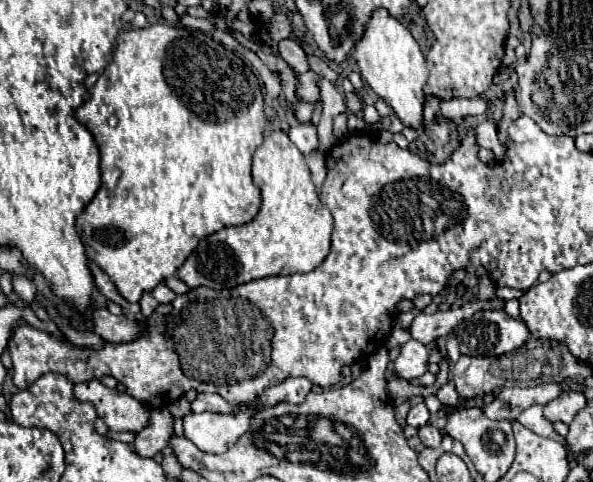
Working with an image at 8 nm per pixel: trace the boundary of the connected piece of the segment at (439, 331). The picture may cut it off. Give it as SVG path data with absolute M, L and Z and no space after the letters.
M493 298L489 302L473 300L473 302L465 304L465 306L449 308L445 312L435 312L435 314L417 312L417 316L413 318L413 322L409 324L407 330L415 340L419 340L423 344L429 344L435 338L453 332L457 322L461 322L463 318L469 318L469 314L473 314L473 312L477 312L481 308L503 308L503 300L499 300L499 298Z

